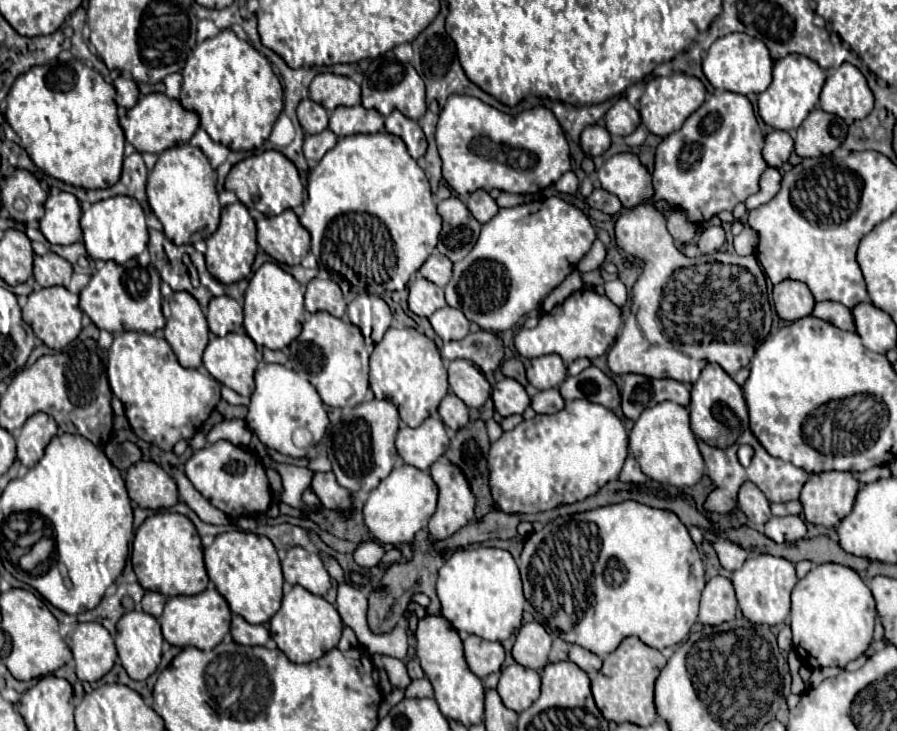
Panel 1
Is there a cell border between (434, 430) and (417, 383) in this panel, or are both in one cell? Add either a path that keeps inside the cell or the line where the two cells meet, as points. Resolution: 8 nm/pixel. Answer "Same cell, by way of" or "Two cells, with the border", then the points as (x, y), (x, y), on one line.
Two cells, with the border (401, 423), (415, 428), (419, 427), (425, 419), (438, 414)

